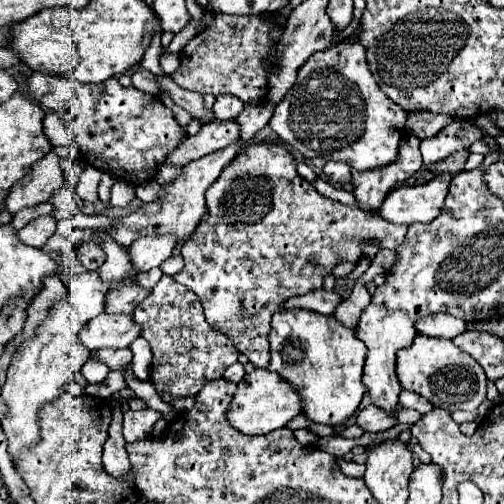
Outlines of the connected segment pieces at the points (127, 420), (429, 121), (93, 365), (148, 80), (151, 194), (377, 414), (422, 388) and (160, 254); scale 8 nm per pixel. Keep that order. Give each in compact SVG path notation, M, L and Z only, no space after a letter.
M146 408L140 412L128 410L124 414L124 440L126 442L136 442L140 438L148 438L152 432L152 426L160 420L162 416L157 411Z
M420 112L420 114L410 114L408 116L406 130L416 138L426 140L426 138L432 138L436 132L440 132L444 126L448 126L452 122L454 122L454 118L448 118L448 116L442 116L442 114Z
M88 358L86 364L82 366L82 374L90 384L102 384L104 378L108 376L108 366L104 366L104 362L96 362L94 358Z
M136 68L134 74L132 74L132 86L142 90L142 92L148 92L148 94L158 94L160 88L156 86L156 76L144 68Z
M148 180L148 182L142 182L134 188L134 194L138 200L142 202L152 202L156 196L158 196L158 190L160 190L160 184L156 180Z
M370 404L368 408L364 408L358 418L356 418L356 424L360 428L364 428L366 432L384 432L392 426L398 424L396 420L396 414L388 414L386 410L380 410L378 406Z
M416 336L412 346L398 350L396 372L402 388L424 396L436 408L444 408L448 412L454 412L454 410L476 412L476 408L486 398L488 378L484 370L480 370L480 364L470 354L460 350L452 340Z
M174 234L146 236L146 238L138 238L128 248L128 252L132 256L132 264L136 266L136 270L146 272L160 266L166 258L170 258L176 244L178 244L178 238Z

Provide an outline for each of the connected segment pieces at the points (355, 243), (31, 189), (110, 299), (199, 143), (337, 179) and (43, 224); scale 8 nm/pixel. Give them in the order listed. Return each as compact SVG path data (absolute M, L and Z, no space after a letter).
M262 140L262 142L252 142L248 144L246 150L242 150L224 170L222 174L218 176L218 180L206 190L206 206L208 206L208 218L204 222L198 224L198 228L194 230L194 234L184 242L182 246L182 258L184 258L184 268L174 274L172 278L180 284L184 284L188 290L192 290L202 306L204 306L204 314L206 314L206 322L216 328L218 332L226 334L232 344L236 346L236 350L240 354L246 354L248 360L254 364L254 368L266 368L268 362L270 362L270 350L268 350L268 332L270 332L270 318L272 314L280 308L280 304L284 300L288 300L290 296L296 296L296 294L306 294L306 292L312 292L312 290L318 290L322 288L322 280L326 274L332 272L332 266L338 262L338 260L350 260L350 262L358 262L362 258L362 244L366 242L376 242L380 248L388 248L388 250L394 250L396 246L400 246L400 242L404 242L404 236L406 236L406 226L398 226L398 224L390 224L386 222L384 218L380 218L378 214L364 214L360 208L352 208L352 206L344 206L336 200L330 200L322 194L316 192L316 188L302 180L296 172L296 158L282 146L282 144L276 144L276 142L270 142L270 140Z
M50 152L40 162L36 162L30 174L12 186L6 198L6 210L10 214L16 214L22 208L48 202L52 198L52 192L64 186L64 170L60 168L60 160L62 158Z
M136 284L136 286L124 286L124 290L112 290L106 296L106 312L124 312L132 314L132 310L150 294L148 288Z
M214 120L214 122L210 122L210 124L202 124L200 132L198 132L196 136L188 136L188 138L168 156L168 162L164 162L164 164L170 164L170 166L186 166L186 164L192 162L192 160L198 160L198 158L202 158L202 156L206 156L206 154L210 154L210 152L220 150L220 148L226 148L226 146L228 146L230 142L234 142L236 138L238 138L238 124L232 122L232 120L226 120L226 122Z
M326 162L324 174L334 184L348 184L350 182L350 166L346 162Z
M40 216L40 218L28 222L24 228L20 228L16 236L26 246L44 248L46 240L54 234L54 230L56 230L56 220L52 216Z

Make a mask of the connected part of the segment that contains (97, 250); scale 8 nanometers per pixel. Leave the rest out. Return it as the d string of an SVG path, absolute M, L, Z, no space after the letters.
M84 242L80 248L78 248L78 260L82 262L82 266L86 270L96 270L104 264L104 250L98 242Z

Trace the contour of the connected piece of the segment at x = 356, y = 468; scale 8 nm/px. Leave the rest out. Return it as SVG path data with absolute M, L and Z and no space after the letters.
M343 458L336 459L337 464L344 474L350 477L363 477L366 466L364 464L358 464L356 462L347 462Z

